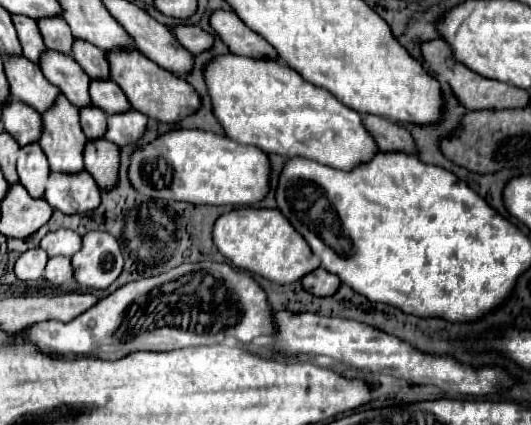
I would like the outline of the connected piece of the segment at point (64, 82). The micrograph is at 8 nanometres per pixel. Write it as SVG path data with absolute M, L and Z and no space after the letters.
M46 51L42 55L40 69L44 71L46 79L52 85L62 89L62 93L68 97L72 105L76 105L78 109L92 105L88 95L92 79L84 73L84 69L80 69L80 65L76 65L76 61L70 55L62 55L58 51Z

